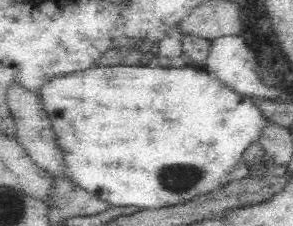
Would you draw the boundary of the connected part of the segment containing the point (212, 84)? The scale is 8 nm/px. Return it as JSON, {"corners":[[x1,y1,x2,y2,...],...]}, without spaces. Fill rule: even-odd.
{"corners":[[187,64,183,68,159,67,147,65,93,65,80,71,57,75,45,81,37,90,38,100,42,104,42,110,55,114,57,108,63,108,63,116,49,116,58,148,58,156,62,160,62,172,77,186,95,195,97,198,108,202,110,206,135,206,140,209,158,209,164,206,184,203,195,198,197,195,205,194,223,184,227,184,225,176,235,166,242,164,242,154,250,142,257,141,261,134,261,127,266,118,255,103,245,95,231,89,223,84,212,73,205,68]]}

